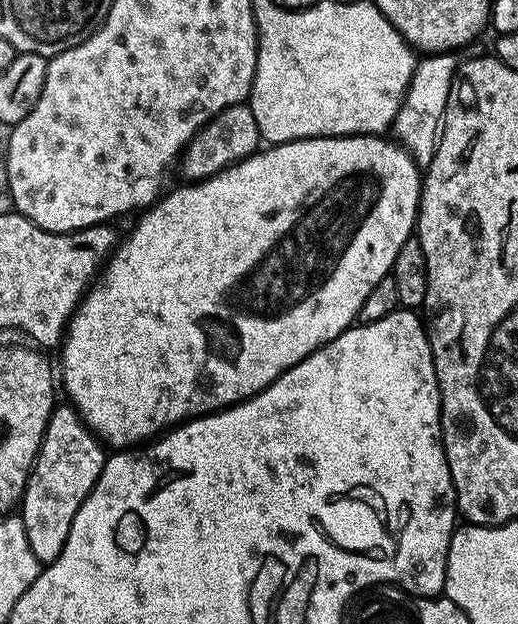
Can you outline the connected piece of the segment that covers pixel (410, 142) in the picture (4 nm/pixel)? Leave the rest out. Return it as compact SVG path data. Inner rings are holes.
M455 52L438 53L417 60L416 70L408 84L402 107L392 121L391 136L416 160L416 164L426 167L434 159L436 145L440 141L440 127L444 119L446 99L450 95L452 77L456 74L458 57Z

